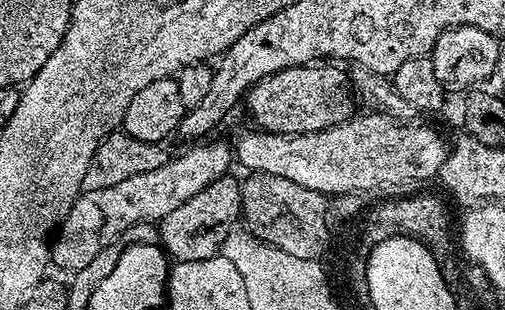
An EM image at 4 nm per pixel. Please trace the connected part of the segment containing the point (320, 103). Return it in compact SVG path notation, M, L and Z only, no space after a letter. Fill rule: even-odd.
M300 66L298 68L286 68L285 70L281 70L277 74L269 74L264 78L261 82L257 82L252 91L246 93L245 96L245 104L248 104L249 107L255 108L255 120L260 129L265 132L288 132L289 134L305 134L306 132L315 132L315 124L319 124L319 120L323 120L323 128L332 128L333 126L337 126L341 122L345 122L346 120L351 119L353 115L353 109L351 109L351 96L353 100L353 92L349 87L349 76L346 71L342 72L342 67L339 66L331 66L335 68L331 68L328 70L324 76L319 76L318 67L315 66Z

